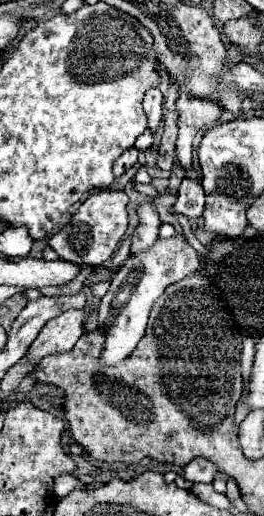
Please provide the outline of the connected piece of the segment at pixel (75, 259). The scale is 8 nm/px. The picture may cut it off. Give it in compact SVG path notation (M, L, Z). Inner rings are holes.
M100 191L100 193L90 195L80 205L78 213L72 215L70 223L48 239L50 247L64 261L70 261L76 265L84 265L84 263L96 265L96 267L104 265L118 251L120 239L126 233L126 227L128 227L126 203L128 203L128 197L124 191Z

